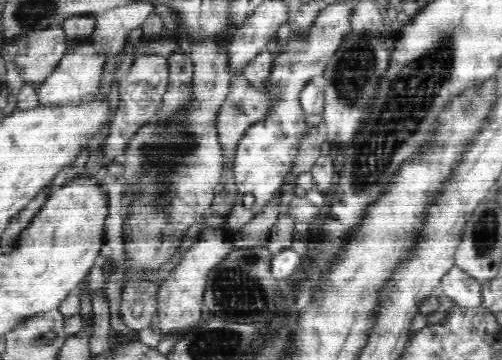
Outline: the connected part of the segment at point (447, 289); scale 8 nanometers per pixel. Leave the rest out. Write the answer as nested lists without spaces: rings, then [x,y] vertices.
[[[454,265],[441,280],[444,296],[461,307],[475,307],[483,304],[482,283],[468,276]]]

